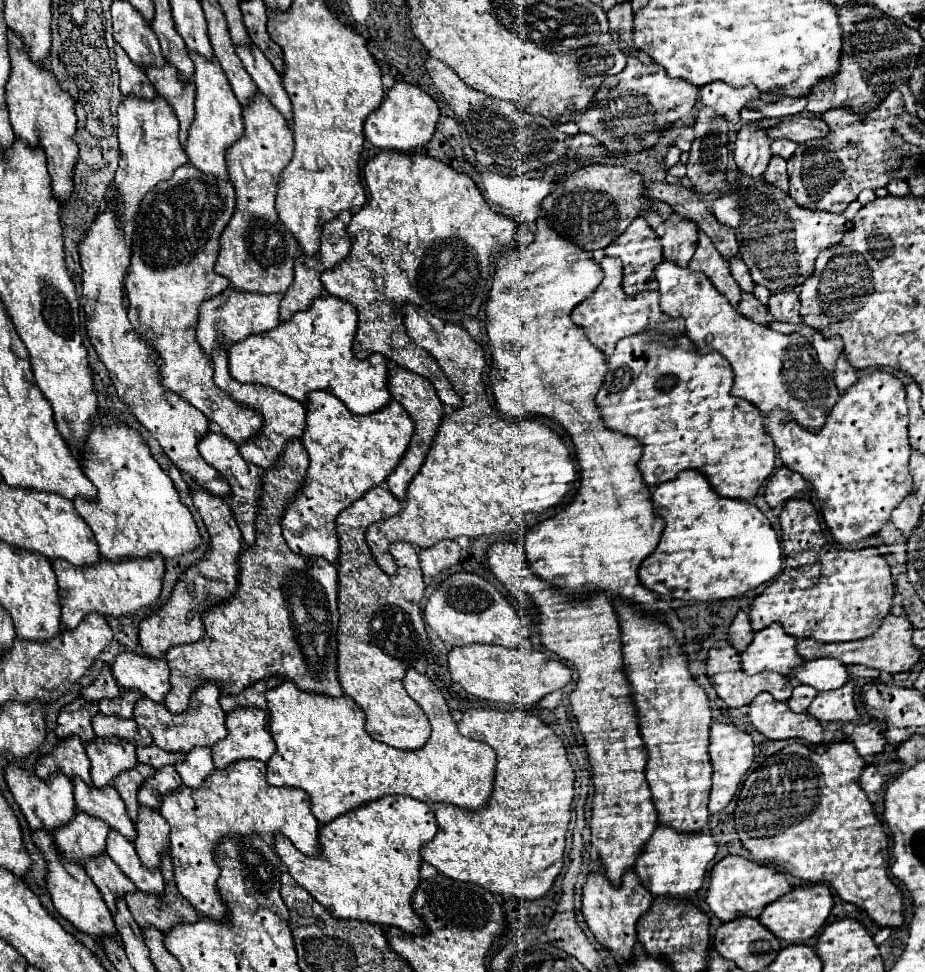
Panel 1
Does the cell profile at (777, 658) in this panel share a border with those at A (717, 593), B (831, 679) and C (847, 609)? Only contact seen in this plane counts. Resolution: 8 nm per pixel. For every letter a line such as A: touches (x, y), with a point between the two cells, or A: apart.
A: apart
B: touches (795, 667)
C: touches (781, 626)

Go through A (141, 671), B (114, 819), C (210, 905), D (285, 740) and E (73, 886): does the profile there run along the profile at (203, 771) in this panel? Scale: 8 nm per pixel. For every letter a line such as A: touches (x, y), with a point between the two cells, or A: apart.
A: apart
B: apart
C: touches (201, 785)
D: apart
E: apart

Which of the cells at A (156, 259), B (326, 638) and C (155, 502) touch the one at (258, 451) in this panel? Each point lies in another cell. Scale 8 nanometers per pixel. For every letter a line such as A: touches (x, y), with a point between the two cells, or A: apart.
A: touches (238, 403)
B: touches (282, 454)
C: apart

